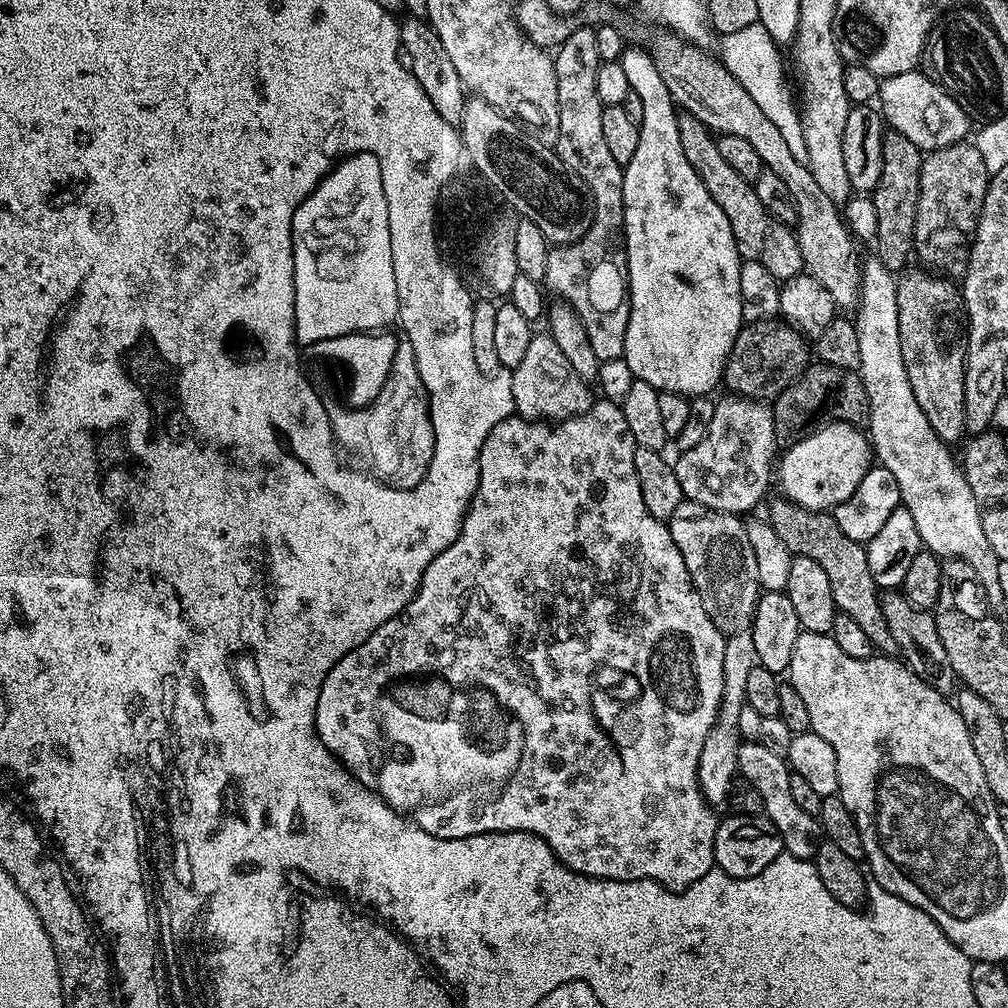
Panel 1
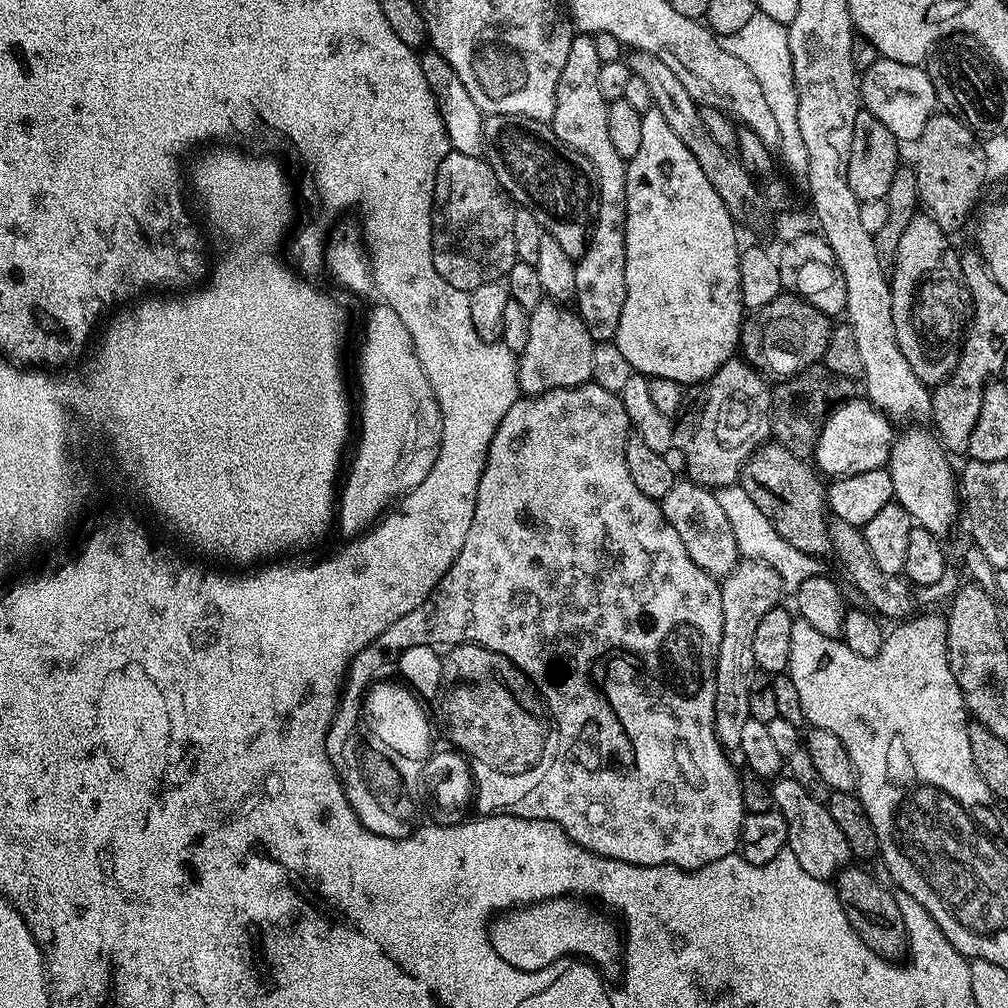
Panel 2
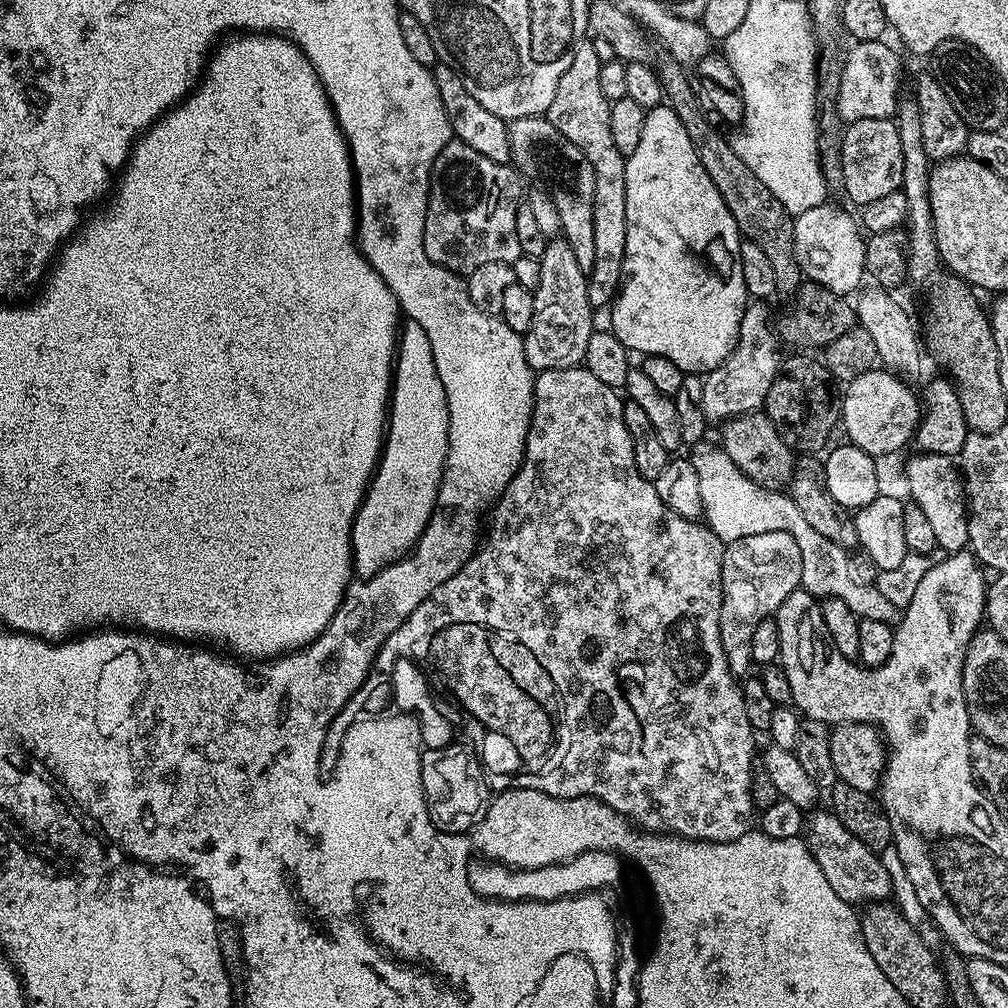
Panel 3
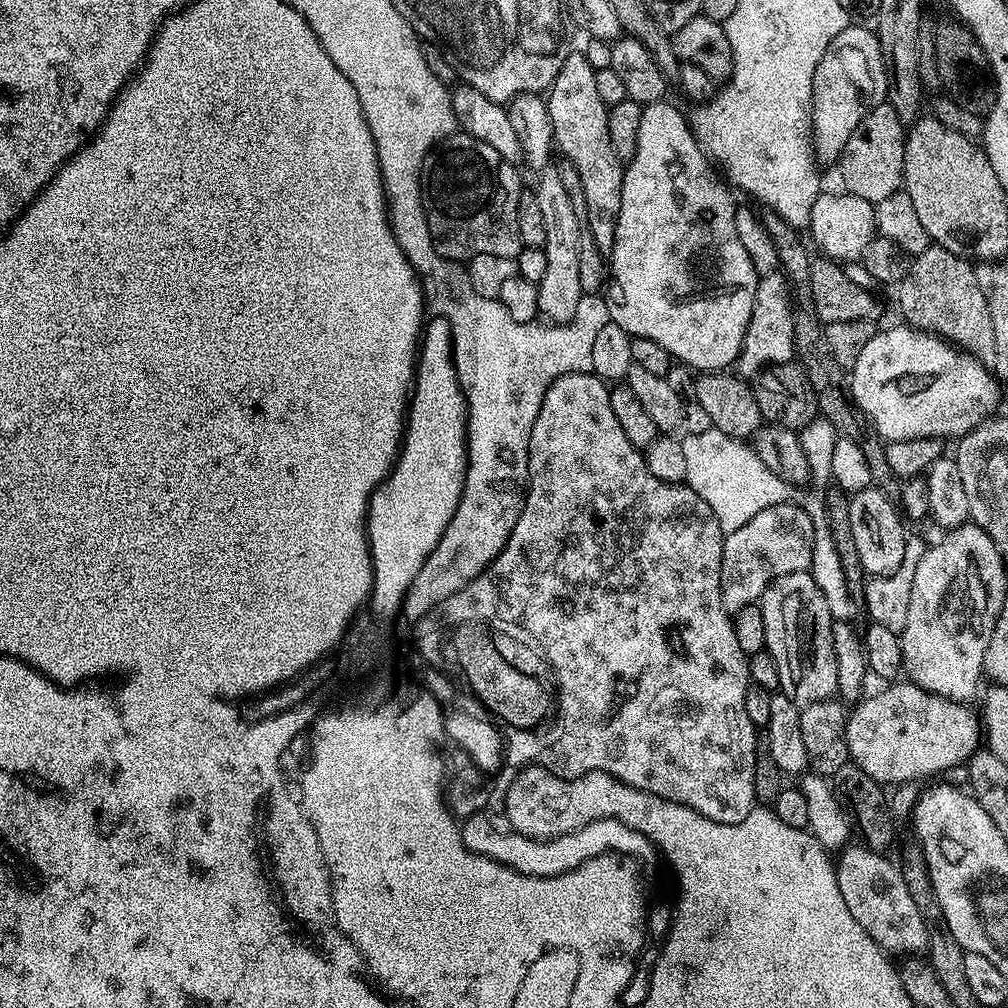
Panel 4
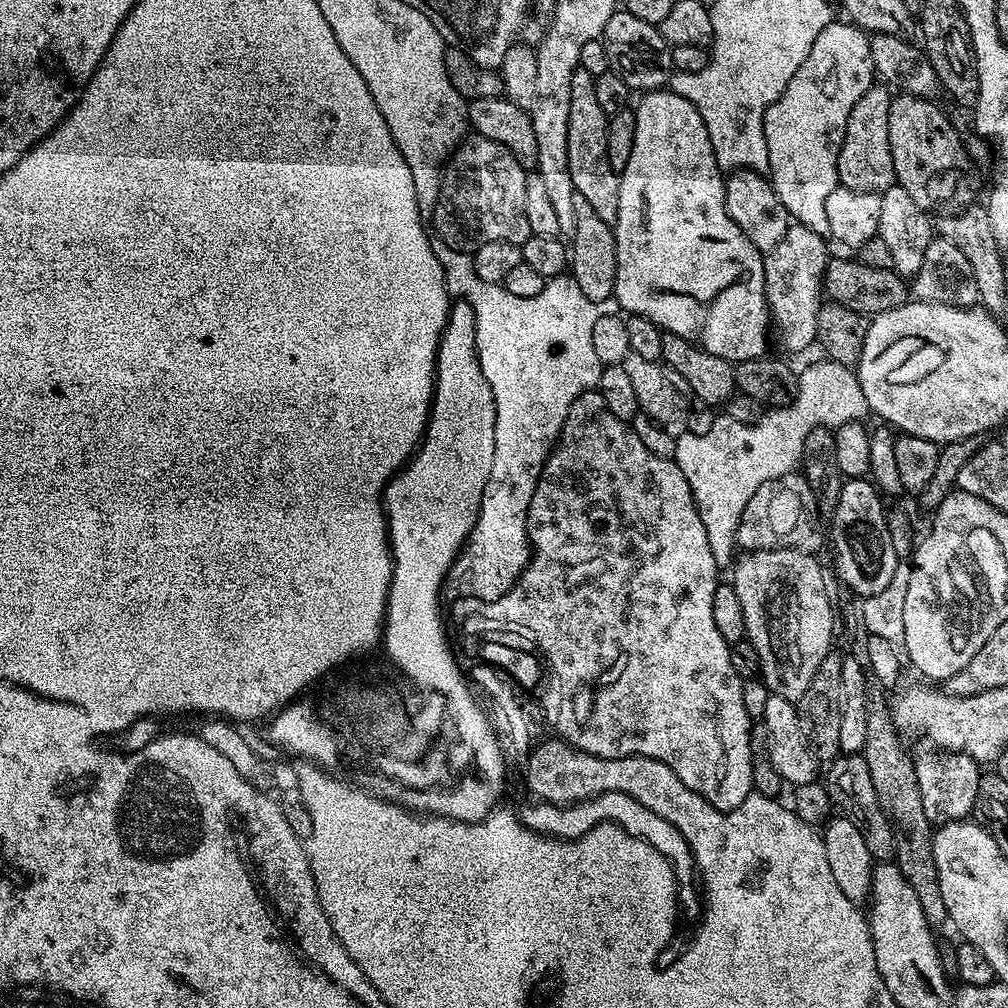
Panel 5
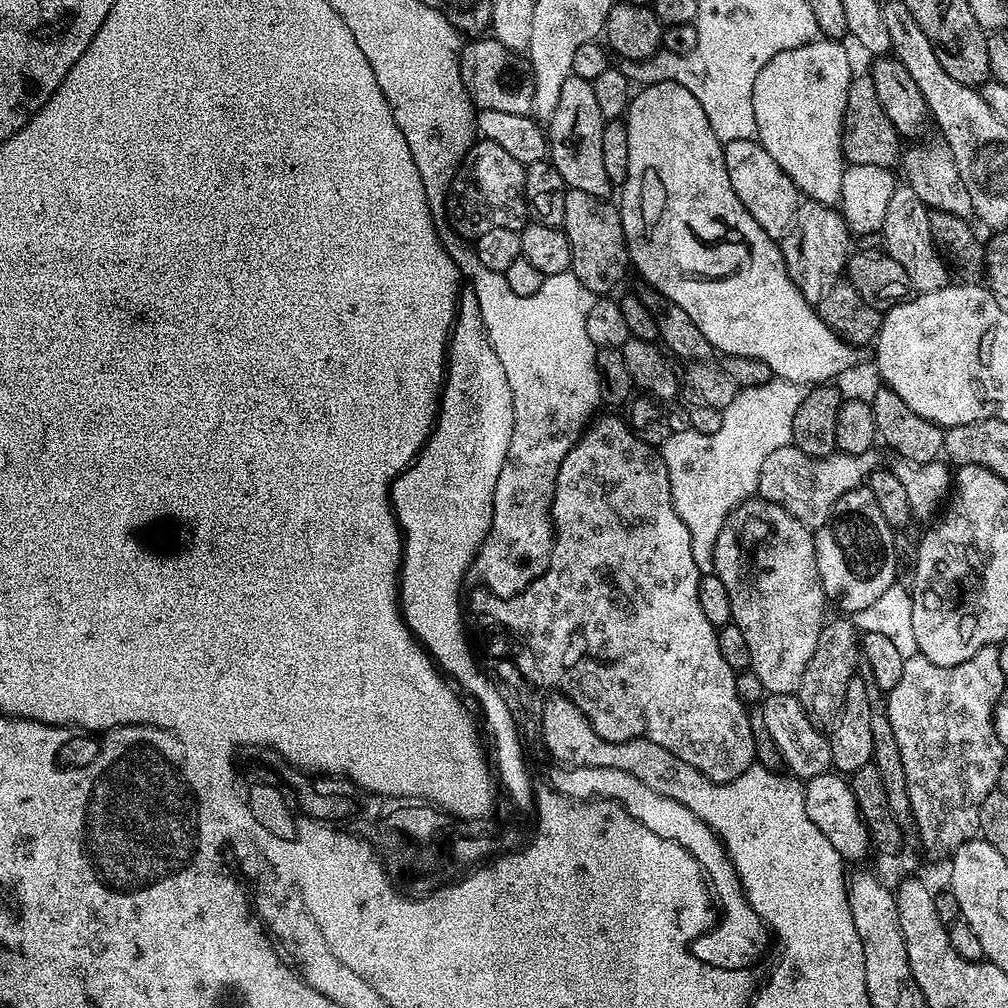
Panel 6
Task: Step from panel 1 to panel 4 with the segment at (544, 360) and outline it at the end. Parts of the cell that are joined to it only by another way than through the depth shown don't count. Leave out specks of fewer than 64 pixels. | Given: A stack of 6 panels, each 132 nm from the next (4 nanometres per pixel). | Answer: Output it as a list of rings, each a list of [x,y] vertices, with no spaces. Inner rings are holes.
[[[549,166],[538,174],[540,185],[534,188],[538,198],[538,206],[542,209],[542,218],[546,225],[546,274],[538,285],[538,306],[540,316],[554,324],[567,324],[574,318],[578,310],[578,302],[585,295],[582,282],[578,282],[578,250],[582,246],[582,217],[574,210],[574,202],[570,202],[570,194],[566,194],[566,186],[562,186],[560,168]]]

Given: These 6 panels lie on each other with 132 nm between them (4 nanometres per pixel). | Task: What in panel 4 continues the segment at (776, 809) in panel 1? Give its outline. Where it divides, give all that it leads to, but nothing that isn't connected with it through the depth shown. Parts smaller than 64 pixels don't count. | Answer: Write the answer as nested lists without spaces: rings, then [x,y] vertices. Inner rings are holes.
[[[867,846],[852,847],[845,847],[839,853],[840,861],[837,859],[834,867],[838,890],[842,890],[842,902],[846,902],[846,910],[854,914],[854,922],[858,922],[858,926],[862,926],[862,930],[866,930],[885,953],[923,953],[928,946],[927,928],[899,867],[893,862],[891,864],[887,855],[871,852]]]

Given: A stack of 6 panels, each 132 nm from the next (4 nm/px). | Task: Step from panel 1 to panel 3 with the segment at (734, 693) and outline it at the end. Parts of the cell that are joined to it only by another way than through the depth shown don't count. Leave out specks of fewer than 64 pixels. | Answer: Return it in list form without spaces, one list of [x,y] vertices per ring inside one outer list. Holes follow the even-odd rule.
[[[789,532],[750,534],[741,540],[731,541],[725,547],[724,561],[722,562],[722,606],[718,618],[718,630],[720,631],[722,650],[726,654],[728,669],[733,676],[744,678],[749,675],[748,668],[753,667],[750,642],[754,639],[756,621],[775,617],[782,602],[786,602],[786,598],[790,598],[790,594],[801,587],[801,578],[802,554],[798,550],[798,542]]]

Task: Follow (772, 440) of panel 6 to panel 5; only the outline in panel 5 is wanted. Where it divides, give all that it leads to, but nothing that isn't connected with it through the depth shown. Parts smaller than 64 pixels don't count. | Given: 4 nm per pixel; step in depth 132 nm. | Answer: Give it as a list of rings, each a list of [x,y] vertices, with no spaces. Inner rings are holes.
[[[827,358],[819,359],[806,365],[804,369],[799,369],[796,399],[792,403],[765,411],[755,422],[736,420],[727,414],[720,414],[717,415],[714,426],[710,426],[710,434],[694,434],[687,431],[676,437],[674,459],[682,474],[686,474],[686,480],[690,482],[696,509],[700,511],[707,537],[710,538],[710,548],[717,569],[728,570],[733,567],[732,548],[737,547],[736,531],[740,525],[742,510],[746,510],[746,502],[754,498],[754,490],[758,490],[758,486],[766,482],[778,479],[779,476],[795,473],[804,459],[804,447],[808,445],[808,438],[817,428],[823,426],[835,430],[851,420],[867,421],[867,416],[870,416],[866,394],[862,394],[862,386],[855,371],[847,364],[839,364]]]

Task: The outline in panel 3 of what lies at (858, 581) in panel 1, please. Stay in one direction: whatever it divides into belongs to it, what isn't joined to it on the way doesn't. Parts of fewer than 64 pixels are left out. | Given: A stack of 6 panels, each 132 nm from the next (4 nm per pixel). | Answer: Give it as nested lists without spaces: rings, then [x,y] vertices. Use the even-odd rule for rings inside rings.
[[[763,411],[748,412],[735,420],[725,420],[720,430],[719,443],[724,452],[730,454],[734,466],[738,466],[738,470],[746,474],[746,478],[771,490],[784,490],[791,485],[794,453],[786,446],[786,442],[782,442],[778,430],[774,430],[774,422],[770,422],[770,418]]]

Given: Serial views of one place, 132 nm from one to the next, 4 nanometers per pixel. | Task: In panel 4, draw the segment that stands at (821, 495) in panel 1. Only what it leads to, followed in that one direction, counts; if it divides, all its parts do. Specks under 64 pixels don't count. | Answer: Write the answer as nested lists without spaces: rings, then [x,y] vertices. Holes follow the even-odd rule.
[[[911,326],[877,330],[866,342],[858,362],[850,369],[851,397],[885,442],[894,440],[931,440],[940,436],[959,438],[989,419],[1000,404],[1002,385],[995,375],[975,356],[942,340],[930,332]]]

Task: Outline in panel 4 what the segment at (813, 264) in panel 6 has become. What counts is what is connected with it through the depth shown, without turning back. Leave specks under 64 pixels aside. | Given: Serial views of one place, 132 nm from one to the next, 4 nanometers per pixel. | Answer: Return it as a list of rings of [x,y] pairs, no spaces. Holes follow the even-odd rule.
[[[777,270],[756,281],[754,310],[746,338],[742,338],[742,350],[734,365],[735,371],[744,378],[755,378],[774,364],[789,363],[795,357],[793,294],[788,277]]]

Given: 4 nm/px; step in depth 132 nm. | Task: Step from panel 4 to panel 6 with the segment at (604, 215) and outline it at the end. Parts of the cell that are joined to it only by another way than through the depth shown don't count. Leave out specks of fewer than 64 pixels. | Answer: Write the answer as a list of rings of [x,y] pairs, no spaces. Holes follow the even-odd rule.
[[[568,76],[558,97],[558,110],[554,110],[546,130],[550,159],[568,188],[608,198],[614,192],[614,186],[610,178],[606,178],[606,165],[602,163],[602,130],[605,123],[602,110],[598,110],[598,102],[594,99],[592,81]]]

